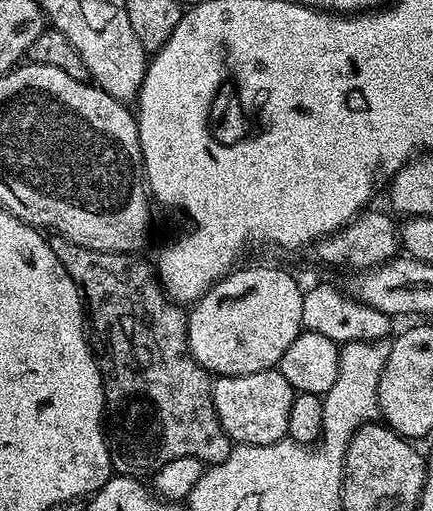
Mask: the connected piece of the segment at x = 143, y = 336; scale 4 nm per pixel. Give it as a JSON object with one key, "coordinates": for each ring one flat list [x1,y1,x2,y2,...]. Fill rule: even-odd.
{"coordinates":[[58,235,52,236,50,242,53,255,61,259,65,271,69,271,79,286,89,318,89,329,98,356,103,360,105,409,110,424,111,421,115,424,112,470,119,475,151,475,165,467,165,463,182,457,195,457,208,466,222,463,230,455,233,442,221,427,211,398,212,378,191,357,191,349,187,346,187,313,179,310,182,308,168,298,152,262,150,265,139,255,130,253,93,251]]}

